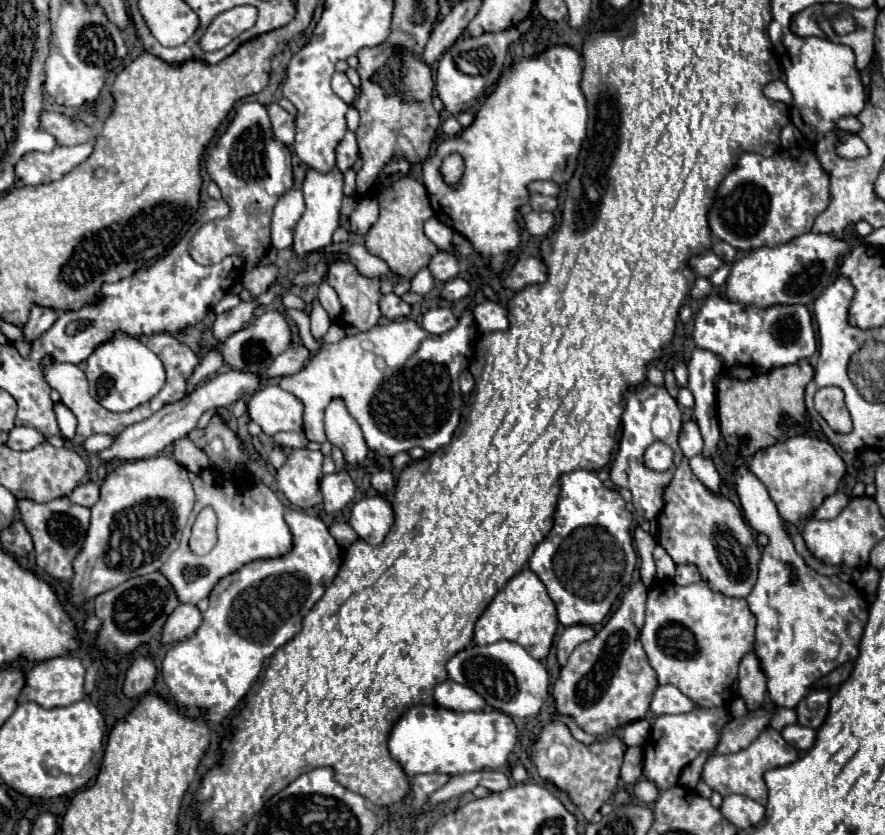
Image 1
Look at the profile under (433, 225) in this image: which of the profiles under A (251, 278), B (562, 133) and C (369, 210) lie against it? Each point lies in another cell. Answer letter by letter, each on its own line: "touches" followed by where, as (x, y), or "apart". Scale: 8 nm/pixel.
A: apart
B: touches (444, 223)
C: apart

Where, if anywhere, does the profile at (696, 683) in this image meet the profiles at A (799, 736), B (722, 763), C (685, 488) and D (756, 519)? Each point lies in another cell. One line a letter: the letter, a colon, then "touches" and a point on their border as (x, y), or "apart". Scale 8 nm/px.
A: apart
B: apart
C: touches (722, 593)
D: touches (756, 622)

